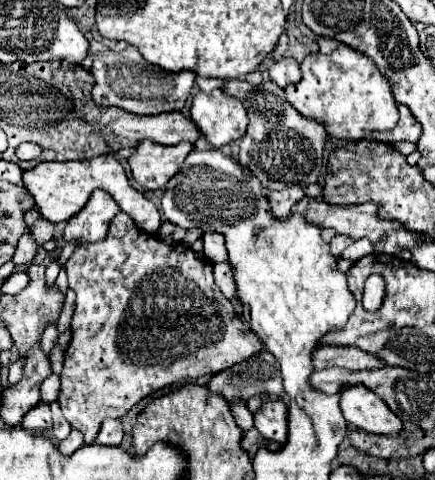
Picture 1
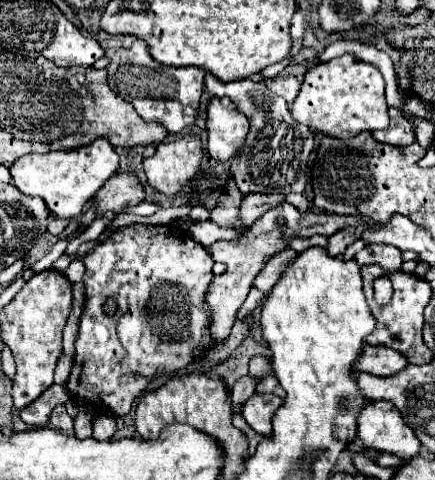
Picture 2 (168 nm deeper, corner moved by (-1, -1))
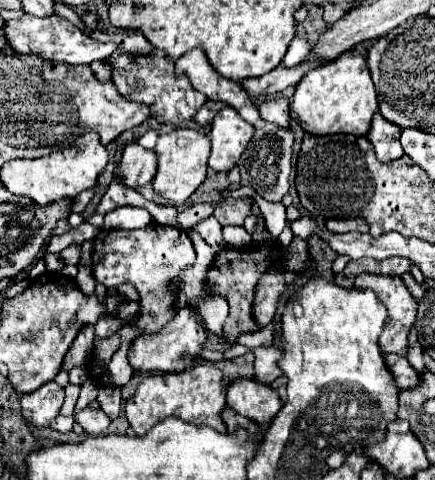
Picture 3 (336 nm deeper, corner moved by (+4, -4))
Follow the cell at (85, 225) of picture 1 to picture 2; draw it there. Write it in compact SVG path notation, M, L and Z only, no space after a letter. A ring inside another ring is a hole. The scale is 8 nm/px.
M124 171L118 175L112 175L108 183L96 193L92 205L98 209L98 217L104 211L120 211L132 205L138 205L144 201L144 187L140 185L134 171Z

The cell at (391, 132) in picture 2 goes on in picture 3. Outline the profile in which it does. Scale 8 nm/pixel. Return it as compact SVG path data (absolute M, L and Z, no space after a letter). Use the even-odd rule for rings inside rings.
M375 114L367 138L373 144L379 160L391 162L391 160L397 160L397 158L403 156L403 148L401 148L399 136L401 136L401 128L399 126L395 126L393 122L387 122L381 114Z

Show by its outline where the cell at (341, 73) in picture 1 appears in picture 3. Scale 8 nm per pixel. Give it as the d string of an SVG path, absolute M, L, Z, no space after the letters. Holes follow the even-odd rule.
M345 52L325 66L309 70L295 86L291 98L291 120L313 136L329 134L355 134L365 136L371 128L371 118L379 110L377 92L367 68L367 60L361 52Z

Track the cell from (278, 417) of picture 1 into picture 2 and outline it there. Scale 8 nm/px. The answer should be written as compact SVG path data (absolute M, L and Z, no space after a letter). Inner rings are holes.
M254 393L242 407L242 417L260 435L272 433L272 417L282 405L282 399L274 393Z

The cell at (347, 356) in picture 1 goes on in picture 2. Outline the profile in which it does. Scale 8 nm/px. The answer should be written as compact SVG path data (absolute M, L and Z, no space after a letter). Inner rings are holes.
M366 345L360 361L356 363L356 369L360 369L362 373L378 375L378 377L390 377L392 373L394 375L400 373L404 365L408 365L408 359L400 351L390 347Z

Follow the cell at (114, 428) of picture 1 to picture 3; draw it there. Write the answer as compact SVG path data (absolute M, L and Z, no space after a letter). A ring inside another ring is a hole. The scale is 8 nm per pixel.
M85 408L85 410L81 410L79 414L75 414L75 420L83 426L85 434L89 434L89 436L105 434L107 428L109 428L109 422L111 422L111 420L105 416L105 412L95 410L95 408Z

